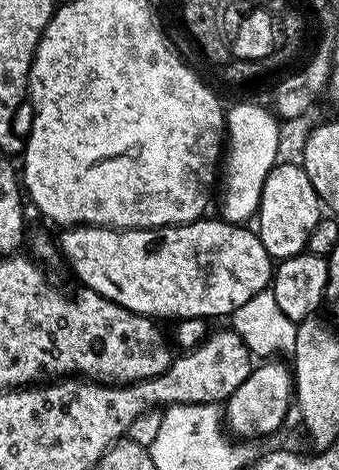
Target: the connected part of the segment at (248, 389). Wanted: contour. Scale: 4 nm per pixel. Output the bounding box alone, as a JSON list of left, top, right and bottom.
[223,358,294,442]

